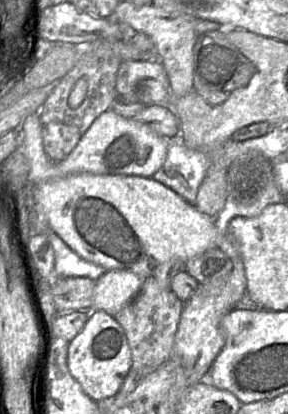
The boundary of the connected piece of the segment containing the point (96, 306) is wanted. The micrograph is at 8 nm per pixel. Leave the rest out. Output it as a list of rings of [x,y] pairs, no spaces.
[[[127,270],[106,271],[96,280],[93,305],[87,313],[105,311],[115,317],[139,294],[145,279]]]

